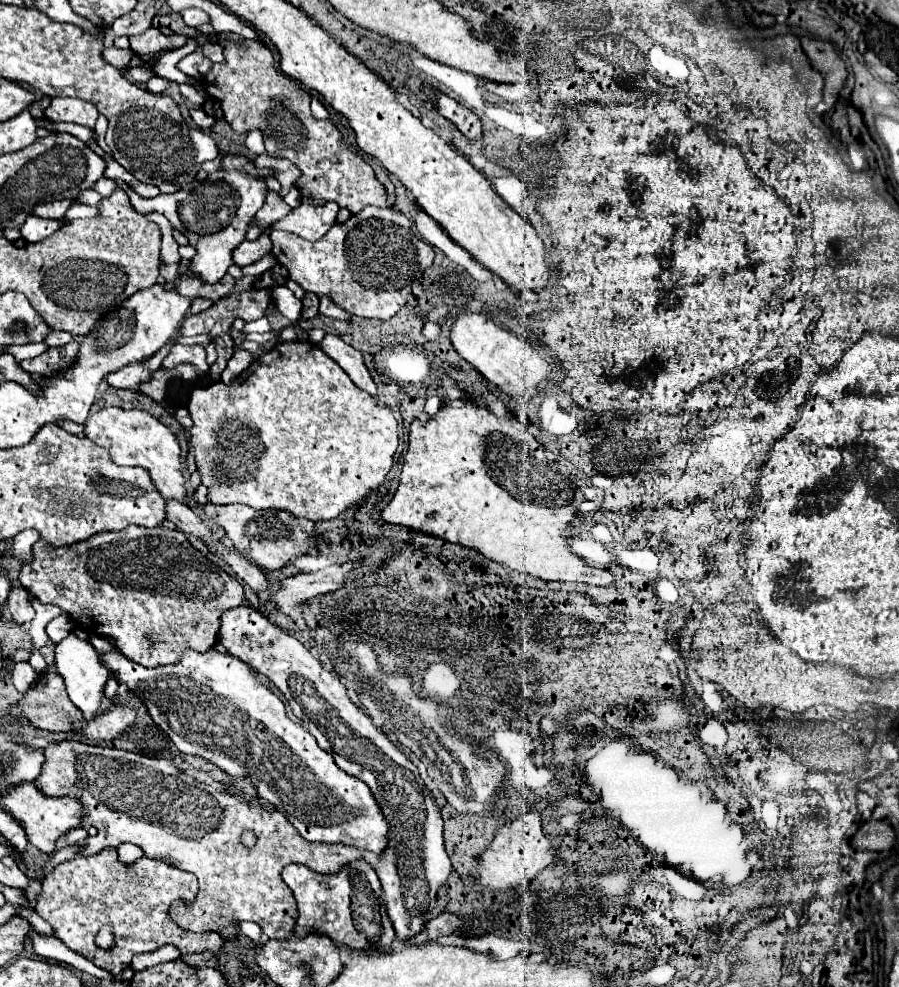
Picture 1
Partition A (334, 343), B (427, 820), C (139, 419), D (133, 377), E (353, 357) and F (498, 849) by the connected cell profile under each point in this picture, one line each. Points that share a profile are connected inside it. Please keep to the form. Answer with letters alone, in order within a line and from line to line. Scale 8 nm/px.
A E
B
C
D
F

